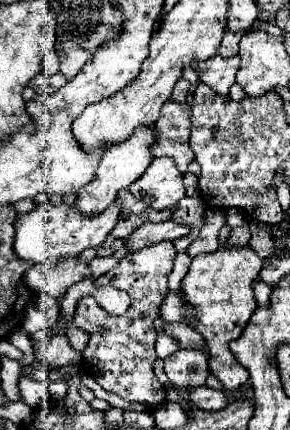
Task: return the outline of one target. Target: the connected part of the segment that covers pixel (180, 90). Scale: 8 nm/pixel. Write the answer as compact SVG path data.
M180 78L175 84L171 99L175 100L175 102L185 101L189 87L190 82L184 78Z

